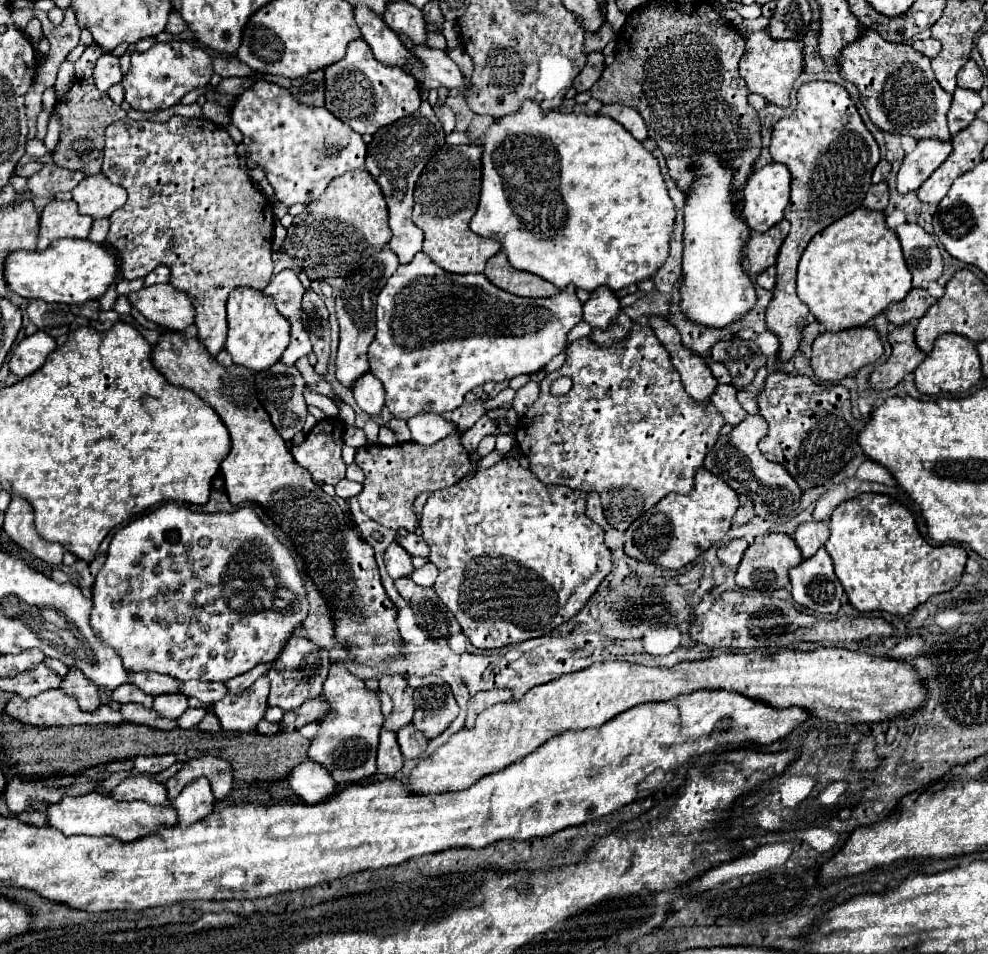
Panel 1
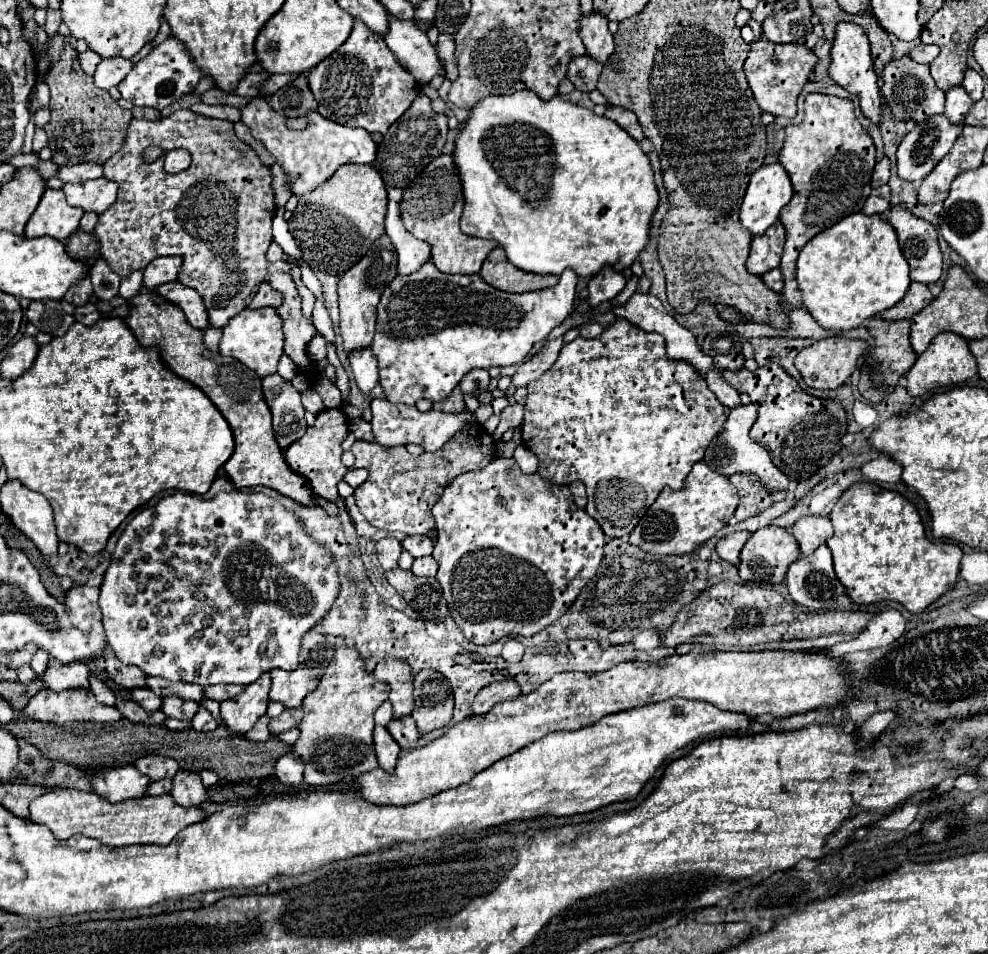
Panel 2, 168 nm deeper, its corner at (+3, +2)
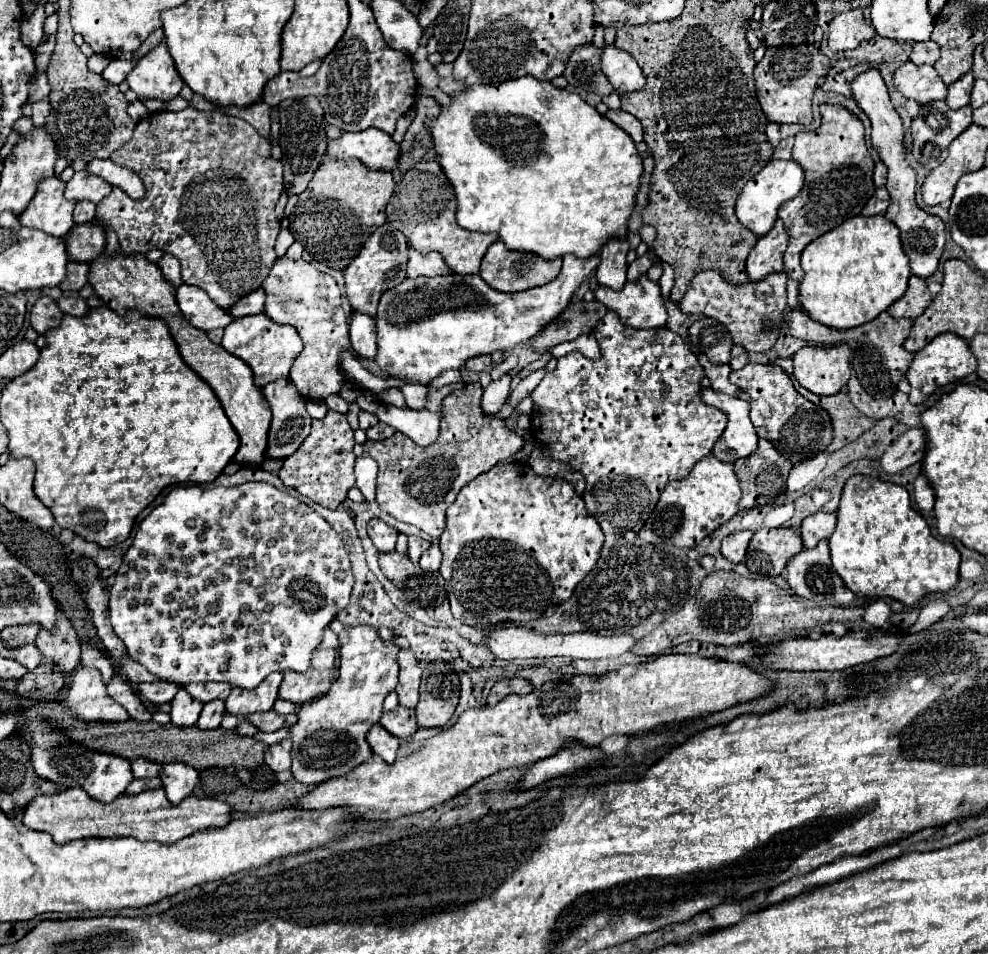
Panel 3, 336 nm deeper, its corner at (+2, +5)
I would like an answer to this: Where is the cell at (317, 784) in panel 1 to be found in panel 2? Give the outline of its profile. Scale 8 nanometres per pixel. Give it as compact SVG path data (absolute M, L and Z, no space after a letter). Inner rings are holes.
M288 752L288 754L284 754L284 756L280 756L276 760L274 774L278 776L278 780L282 784L298 786L302 782L302 772L304 772L304 764L294 752Z

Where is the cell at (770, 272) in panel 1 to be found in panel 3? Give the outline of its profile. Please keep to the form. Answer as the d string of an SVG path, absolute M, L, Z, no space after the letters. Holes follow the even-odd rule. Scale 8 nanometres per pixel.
M703 271L691 281L691 287L679 307L683 313L703 313L721 321L729 329L735 345L743 345L747 351L763 353L773 347L779 337L779 329L783 327L783 313L787 307L785 283L787 275L783 271L771 273L761 281L749 281L741 287L723 281L717 271Z

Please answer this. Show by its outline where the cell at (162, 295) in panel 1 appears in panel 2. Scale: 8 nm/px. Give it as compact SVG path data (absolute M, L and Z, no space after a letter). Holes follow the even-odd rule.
M168 282L168 284L162 284L156 288L156 292L160 296L166 296L168 302L180 306L186 314L186 320L198 328L198 330L204 330L210 326L208 322L208 312L206 312L206 306L202 302L202 298L198 296L198 292L194 288L188 288L180 282Z

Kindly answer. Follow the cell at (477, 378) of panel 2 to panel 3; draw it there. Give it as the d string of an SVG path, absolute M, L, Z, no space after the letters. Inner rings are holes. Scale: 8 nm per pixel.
M485 355L485 357L475 357L473 361L465 363L465 367L469 371L475 371L475 373L481 373L481 371L489 371L491 369L491 357Z

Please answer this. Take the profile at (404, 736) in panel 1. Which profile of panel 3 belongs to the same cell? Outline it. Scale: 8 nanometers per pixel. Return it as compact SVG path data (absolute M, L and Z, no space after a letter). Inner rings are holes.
M397 707L391 713L383 713L381 721L379 721L389 733L393 733L395 737L399 737L401 741L407 741L415 735L415 731L419 729L415 717L413 717L413 709L405 709L405 707Z

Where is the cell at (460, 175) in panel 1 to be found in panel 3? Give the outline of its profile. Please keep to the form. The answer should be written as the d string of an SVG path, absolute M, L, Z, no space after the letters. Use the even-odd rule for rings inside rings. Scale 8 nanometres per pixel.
M435 161L419 163L417 167L409 169L405 177L401 177L395 183L393 195L387 203L387 223L393 225L393 229L401 229L401 233L405 233L405 237L417 251L421 253L439 251L453 273L459 275L479 273L481 259L489 245L497 241L497 233L467 231L457 225L455 213L457 213L455 191L447 175L443 173L441 165Z

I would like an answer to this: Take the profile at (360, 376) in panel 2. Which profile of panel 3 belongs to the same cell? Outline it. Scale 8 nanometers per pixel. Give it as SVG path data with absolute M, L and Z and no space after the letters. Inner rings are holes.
M351 313L349 337L353 351L359 359L375 359L377 343L375 343L375 321L365 317L363 313Z

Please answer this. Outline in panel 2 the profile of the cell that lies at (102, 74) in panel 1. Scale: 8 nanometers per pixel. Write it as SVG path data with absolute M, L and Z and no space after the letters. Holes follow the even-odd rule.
M112 58L112 60L102 60L98 64L98 70L94 74L94 82L98 88L108 90L112 86L118 86L126 74L132 70L132 62L124 58Z

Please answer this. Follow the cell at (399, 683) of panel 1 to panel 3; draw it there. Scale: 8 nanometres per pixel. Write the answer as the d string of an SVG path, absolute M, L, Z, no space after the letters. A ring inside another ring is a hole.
M399 649L399 683L397 683L397 695L401 707L417 707L419 699L419 679L421 679L421 665L415 659L411 649Z

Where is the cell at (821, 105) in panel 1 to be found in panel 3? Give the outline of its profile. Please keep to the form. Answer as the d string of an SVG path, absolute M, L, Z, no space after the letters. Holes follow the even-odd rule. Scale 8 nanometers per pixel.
M821 105L821 125L815 131L801 131L795 135L793 161L797 161L805 171L805 183L801 193L789 203L781 205L779 219L783 219L789 233L789 245L783 257L785 273L793 281L801 281L803 271L799 265L799 255L805 245L809 245L819 235L835 229L843 221L861 213L867 199L875 193L873 185L873 159L867 151L863 123L843 105Z

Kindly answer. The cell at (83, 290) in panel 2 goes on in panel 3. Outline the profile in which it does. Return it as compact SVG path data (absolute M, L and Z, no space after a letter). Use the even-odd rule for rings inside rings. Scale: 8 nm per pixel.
M69 261L67 265L67 279L63 281L61 289L63 291L81 291L83 285L89 279L89 265L87 263L77 263L77 261Z

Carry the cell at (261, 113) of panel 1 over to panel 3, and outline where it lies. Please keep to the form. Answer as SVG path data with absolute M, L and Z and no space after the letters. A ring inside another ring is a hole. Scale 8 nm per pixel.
M365 129L361 133L341 131L337 139L327 139L329 149L325 153L327 159L349 159L355 157L371 169L393 171L397 165L399 145L391 139L391 135L379 129Z

